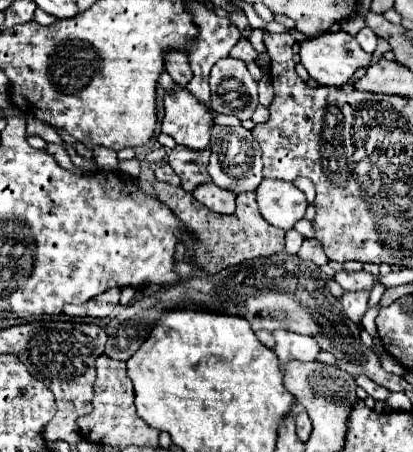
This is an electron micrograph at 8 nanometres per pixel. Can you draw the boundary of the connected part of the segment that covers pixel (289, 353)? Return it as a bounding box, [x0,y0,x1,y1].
[274,331,320,367]

